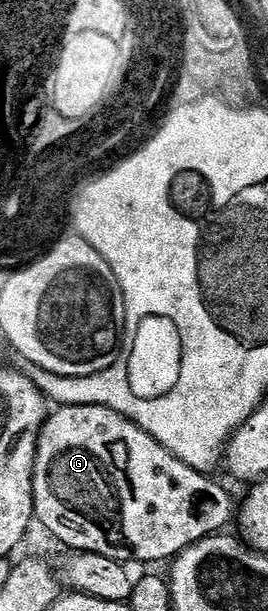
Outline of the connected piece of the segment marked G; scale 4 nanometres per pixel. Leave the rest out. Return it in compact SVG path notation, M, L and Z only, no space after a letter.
M69 404L55 409L40 425L40 435L36 438L36 461L34 462L34 474L32 475L32 503L34 516L50 535L56 540L61 540L68 550L82 552L96 552L111 560L129 562L128 560L165 560L171 561L180 555L189 544L196 544L207 536L215 536L223 533L224 528L233 520L238 512L238 504L232 501L232 496L220 484L208 480L205 473L197 468L191 468L186 462L182 462L166 446L159 444L155 438L142 430L133 420L127 420L122 414L105 408L102 404Z

